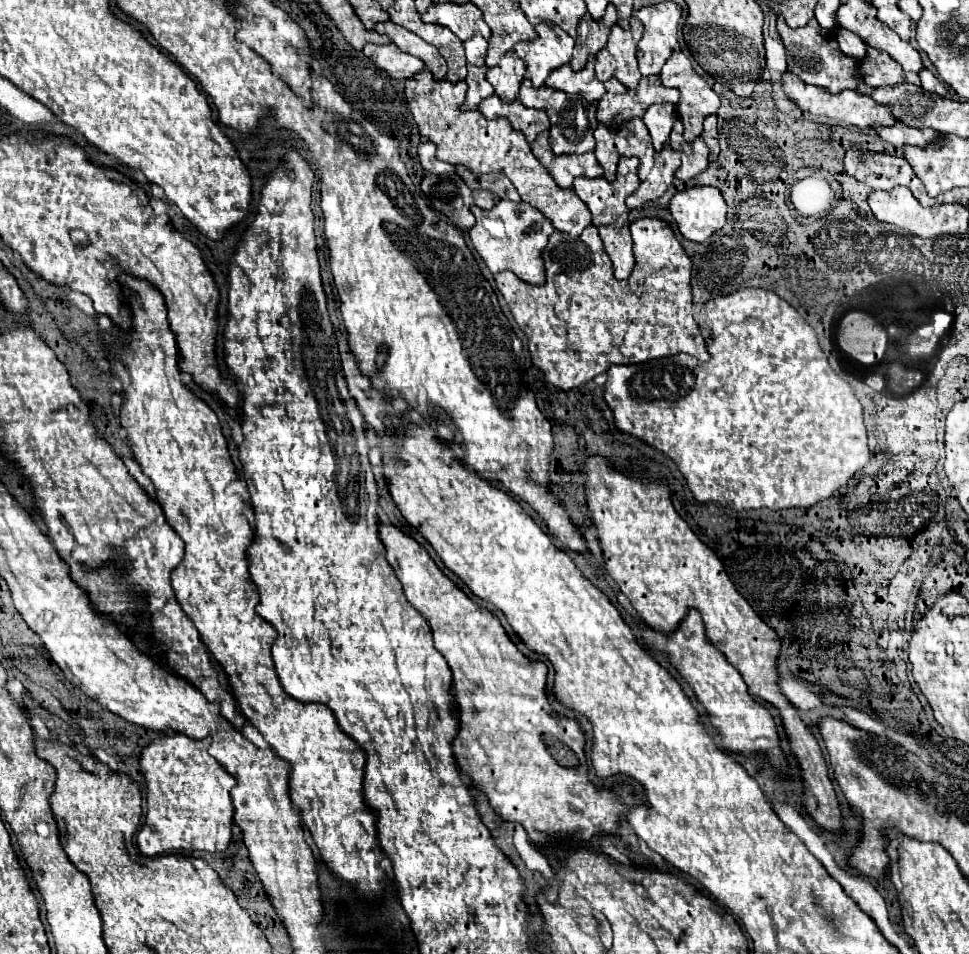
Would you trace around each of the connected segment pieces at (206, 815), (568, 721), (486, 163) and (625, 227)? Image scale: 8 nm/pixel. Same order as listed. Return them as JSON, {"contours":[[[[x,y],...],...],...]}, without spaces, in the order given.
{"contours":[[[[174,734],[174,736],[160,736],[156,740],[152,740],[140,754],[140,772],[146,780],[146,804],[148,804],[148,812],[146,812],[146,826],[142,826],[142,830],[138,832],[138,848],[142,852],[144,857],[154,857],[166,854],[172,854],[183,850],[206,850],[206,852],[220,852],[220,850],[226,850],[228,844],[230,844],[230,836],[232,836],[232,814],[234,814],[234,808],[232,808],[232,798],[230,798],[230,790],[236,786],[236,780],[234,776],[230,776],[210,754],[208,754],[208,742],[210,738],[204,738],[204,740],[194,740],[186,734]]],[[[380,526],[380,538],[386,546],[386,558],[404,586],[404,594],[412,606],[432,624],[436,650],[446,658],[454,674],[454,694],[460,708],[460,732],[454,740],[454,756],[460,770],[482,790],[492,810],[512,824],[522,824],[530,842],[546,850],[552,838],[592,840],[596,834],[614,834],[620,828],[620,800],[614,788],[600,788],[590,782],[584,744],[586,736],[578,718],[556,714],[548,702],[546,680],[548,668],[544,662],[534,662],[524,656],[502,624],[486,608],[474,604],[442,570],[434,564],[428,552],[396,526]]],[[[428,70],[418,72],[414,78],[406,80],[406,98],[408,98],[408,106],[412,110],[412,116],[420,128],[420,134],[426,136],[430,142],[434,142],[438,146],[436,156],[442,162],[448,164],[464,164],[468,166],[474,174],[488,174],[488,172],[500,172],[502,170],[502,162],[506,156],[506,150],[510,148],[510,132],[512,126],[510,122],[506,122],[506,118],[496,118],[496,120],[486,120],[480,112],[462,112],[460,106],[466,98],[466,82],[448,82],[448,80],[436,80]]],[[[622,156],[620,162],[618,162],[618,174],[616,174],[614,182],[608,182],[604,176],[600,176],[600,178],[576,178],[574,180],[574,192],[590,208],[592,224],[600,232],[604,248],[608,250],[608,256],[610,256],[610,260],[614,264],[614,276],[618,280],[628,278],[632,274],[634,266],[636,266],[634,242],[632,242],[630,222],[628,222],[628,208],[626,208],[624,200],[626,200],[626,196],[630,196],[640,186],[638,166],[640,166],[640,160],[636,156],[630,156],[630,158]]]]}

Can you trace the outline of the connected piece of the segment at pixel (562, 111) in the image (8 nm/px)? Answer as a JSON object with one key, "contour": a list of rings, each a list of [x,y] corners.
{"contour":[[[530,80],[520,84],[518,100],[528,108],[544,108],[550,118],[550,146],[554,154],[584,154],[594,150],[594,136],[592,132],[598,126],[598,102],[586,102],[584,98],[564,94],[562,90],[554,90],[548,86],[534,88]]]}

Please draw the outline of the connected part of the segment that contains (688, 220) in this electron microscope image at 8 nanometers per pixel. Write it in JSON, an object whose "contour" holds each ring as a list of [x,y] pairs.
{"contour":[[[692,186],[670,200],[672,218],[684,238],[704,242],[726,222],[726,200],[714,186]]]}

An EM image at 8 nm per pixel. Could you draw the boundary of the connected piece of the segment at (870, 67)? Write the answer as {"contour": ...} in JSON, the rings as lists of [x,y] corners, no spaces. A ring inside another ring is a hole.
{"contour":[[[868,50],[868,56],[860,62],[862,76],[866,78],[866,84],[870,86],[892,86],[900,82],[920,84],[920,78],[916,72],[906,72],[898,62],[894,62],[886,52]]]}

